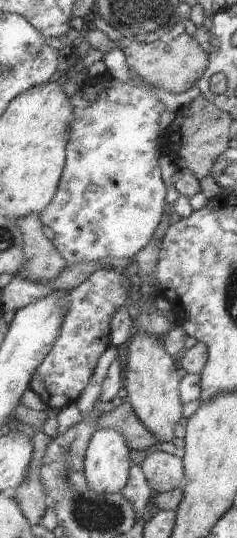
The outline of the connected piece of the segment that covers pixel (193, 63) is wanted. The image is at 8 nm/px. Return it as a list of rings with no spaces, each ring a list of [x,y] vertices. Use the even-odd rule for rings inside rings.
[[[187,32],[168,41],[162,40],[153,44],[130,40],[125,43],[122,51],[131,71],[134,71],[139,79],[174,94],[182,94],[197,86],[208,66],[208,51]]]

